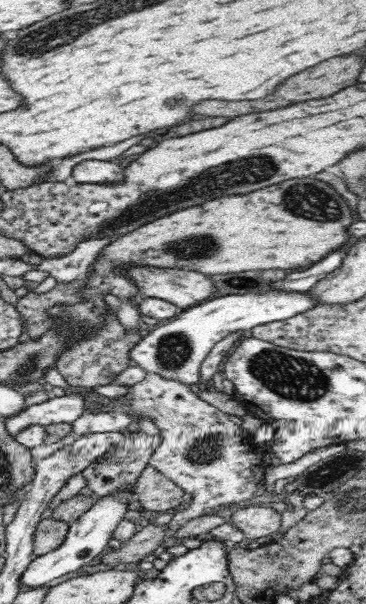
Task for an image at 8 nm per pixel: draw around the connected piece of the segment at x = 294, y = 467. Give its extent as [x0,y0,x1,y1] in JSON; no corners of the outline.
[264,443,346,490]

